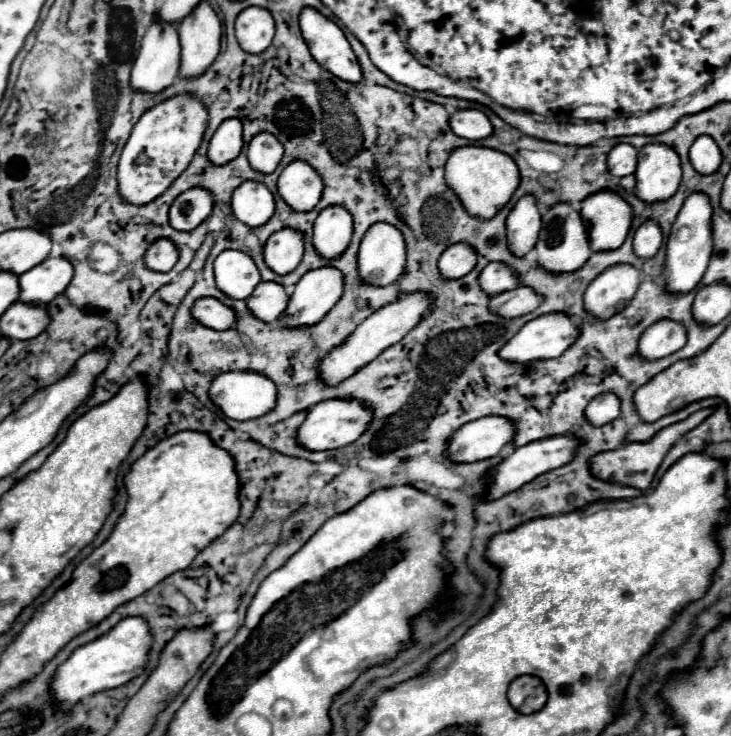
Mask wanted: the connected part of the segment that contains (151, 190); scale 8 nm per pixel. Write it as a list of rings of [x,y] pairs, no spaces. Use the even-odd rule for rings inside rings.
[[[180,93],[150,107],[134,125],[118,163],[118,185],[126,201],[144,205],[162,195],[190,165],[208,127],[208,107],[196,95]]]

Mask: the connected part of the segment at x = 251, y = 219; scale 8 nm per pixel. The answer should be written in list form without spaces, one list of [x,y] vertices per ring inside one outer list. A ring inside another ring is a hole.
[[[244,181],[232,195],[232,211],[248,227],[260,227],[274,215],[274,195],[264,183]]]

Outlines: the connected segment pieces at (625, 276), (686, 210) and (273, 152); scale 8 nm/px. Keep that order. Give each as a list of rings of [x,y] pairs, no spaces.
[[[618,263],[602,271],[584,293],[584,307],[598,319],[620,313],[636,295],[640,271],[628,263]]]
[[[696,191],[688,195],[684,207],[680,209],[670,237],[668,237],[668,251],[666,251],[666,289],[672,293],[688,293],[696,289],[700,283],[708,261],[712,257],[714,237],[712,237],[712,203],[708,195]]]
[[[258,133],[248,143],[248,161],[256,171],[272,173],[284,155],[282,143],[268,133]]]

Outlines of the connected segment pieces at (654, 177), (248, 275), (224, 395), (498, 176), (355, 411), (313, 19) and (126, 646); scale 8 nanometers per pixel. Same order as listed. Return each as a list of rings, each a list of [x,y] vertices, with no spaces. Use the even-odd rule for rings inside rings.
[[[650,143],[638,151],[636,195],[642,201],[664,201],[678,191],[682,169],[680,157],[664,143]]]
[[[222,251],[214,261],[216,285],[232,299],[248,299],[262,281],[258,267],[244,251]]]
[[[254,371],[222,373],[212,381],[212,387],[210,387],[210,399],[222,409],[226,417],[236,421],[248,421],[248,419],[256,419],[270,413],[276,407],[276,395],[278,391],[272,379]]]
[[[466,145],[466,147],[458,147],[448,157],[446,183],[456,191],[464,209],[470,215],[480,219],[490,219],[492,215],[498,213],[498,209],[502,209],[510,201],[512,193],[520,183],[520,173],[510,155],[480,145]]]
[[[328,399],[316,403],[310,411],[302,427],[298,429],[298,441],[312,451],[320,449],[338,449],[354,443],[366,429],[368,423],[372,421],[372,409],[364,407],[360,399]]]
[[[304,7],[300,13],[300,29],[312,57],[324,69],[350,83],[358,83],[362,79],[356,55],[334,21],[318,13],[314,7]]]
[[[126,617],[96,641],[78,647],[70,655],[70,659],[56,671],[56,677],[50,685],[52,695],[62,701],[58,709],[72,711],[82,699],[106,689],[120,687],[140,675],[140,671],[144,671],[148,663],[150,647],[152,631],[148,631],[148,623],[144,623],[144,617]]]

